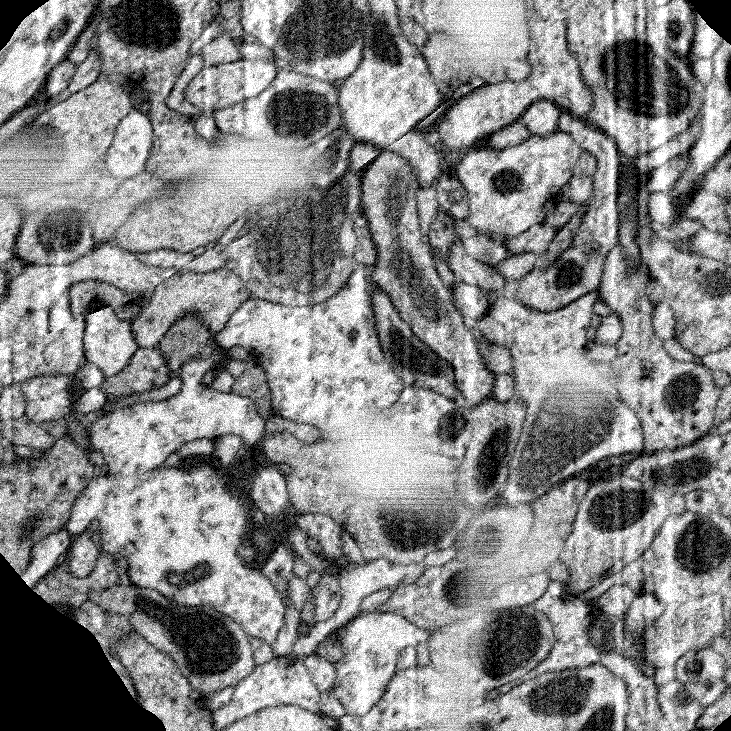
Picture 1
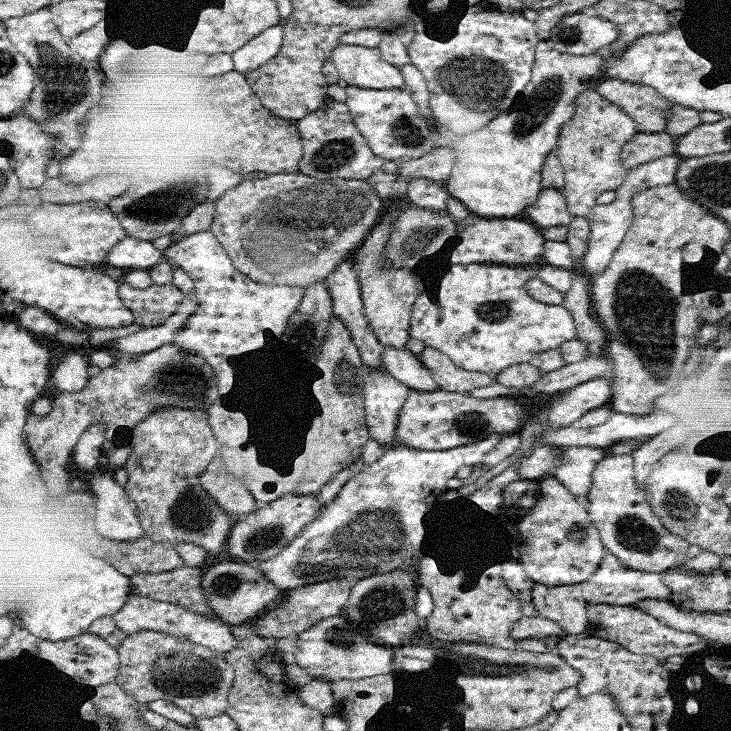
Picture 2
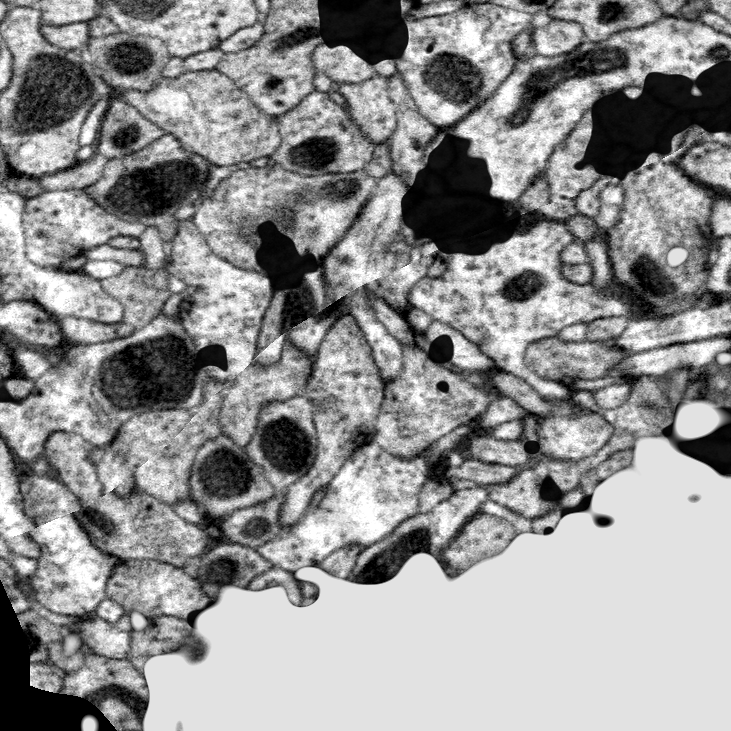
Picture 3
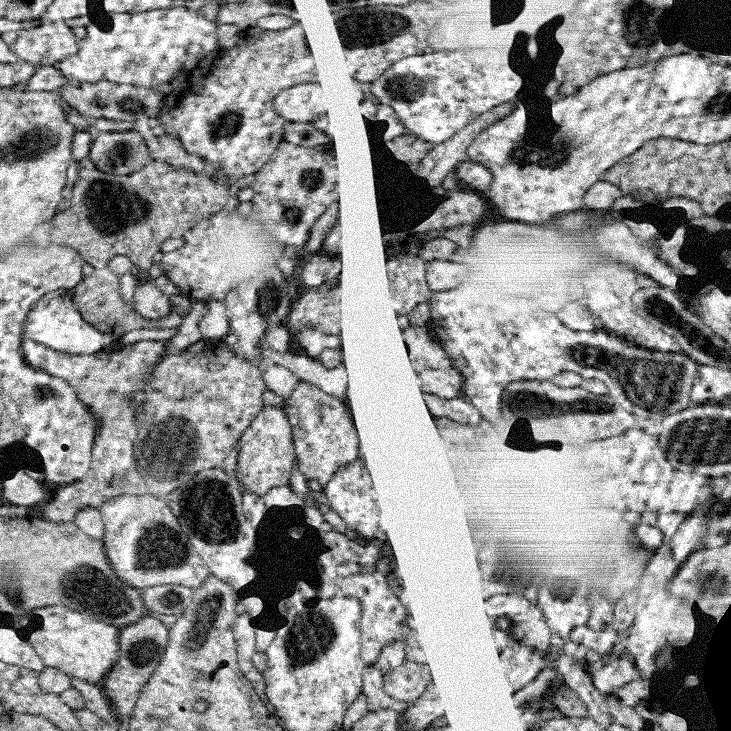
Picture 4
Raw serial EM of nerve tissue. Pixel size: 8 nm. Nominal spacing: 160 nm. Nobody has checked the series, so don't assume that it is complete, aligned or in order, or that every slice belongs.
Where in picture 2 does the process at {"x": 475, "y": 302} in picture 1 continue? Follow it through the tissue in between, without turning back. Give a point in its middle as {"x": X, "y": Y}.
{"x": 345, "y": 290}

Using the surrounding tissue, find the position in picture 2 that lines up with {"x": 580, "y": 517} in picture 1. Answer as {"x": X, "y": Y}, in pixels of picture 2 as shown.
{"x": 328, "y": 621}

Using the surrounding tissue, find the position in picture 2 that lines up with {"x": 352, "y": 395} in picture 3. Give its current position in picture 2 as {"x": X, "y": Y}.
{"x": 336, "y": 417}

